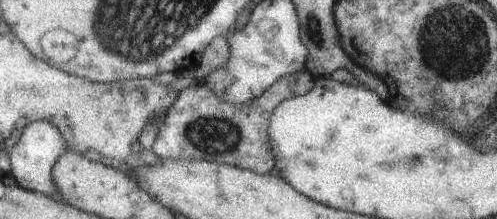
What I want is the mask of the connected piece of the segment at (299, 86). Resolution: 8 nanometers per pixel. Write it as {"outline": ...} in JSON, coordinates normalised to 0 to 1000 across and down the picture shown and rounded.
{"outline":[[[614,315],[565,356],[523,447],[513,447],[511,466],[477,479],[441,452],[414,370],[372,402],[358,434],[346,493],[340,493],[328,571],[314,607],[308,689],[328,735],[416,731],[529,799],[553,785],[557,717],[547,694],[547,648],[539,612],[553,493],[569,457],[626,416],[636,356],[622,315]]]}

